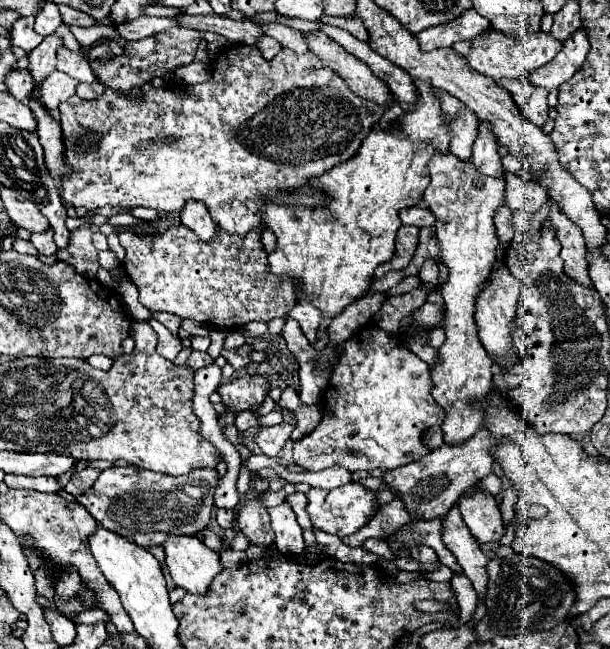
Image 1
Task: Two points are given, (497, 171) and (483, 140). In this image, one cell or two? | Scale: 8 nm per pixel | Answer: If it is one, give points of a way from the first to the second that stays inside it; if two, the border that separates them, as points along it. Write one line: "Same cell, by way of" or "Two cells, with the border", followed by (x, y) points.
Same cell, by way of (490, 165), (479, 149)

